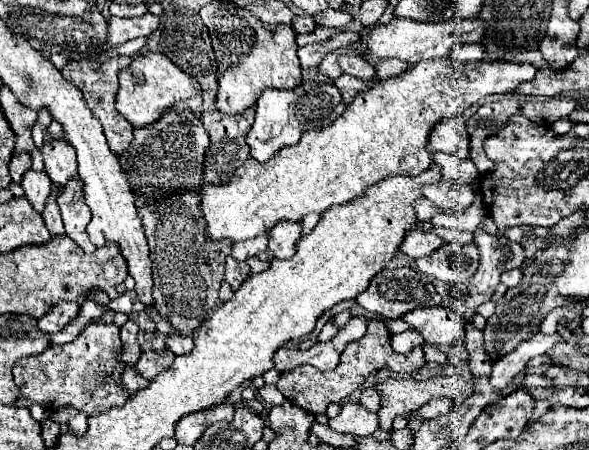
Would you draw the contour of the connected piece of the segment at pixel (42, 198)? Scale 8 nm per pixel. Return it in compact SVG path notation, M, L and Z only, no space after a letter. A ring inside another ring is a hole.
M28 171L22 179L22 189L24 189L24 195L26 199L30 201L30 205L34 207L34 211L42 213L44 205L46 205L46 199L50 197L52 189L50 189L50 179L46 177L44 171Z

